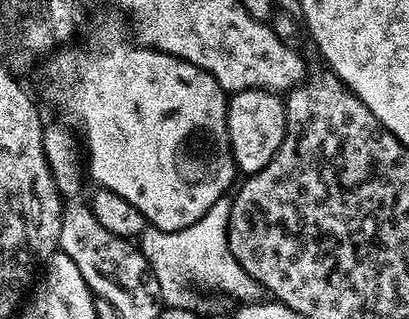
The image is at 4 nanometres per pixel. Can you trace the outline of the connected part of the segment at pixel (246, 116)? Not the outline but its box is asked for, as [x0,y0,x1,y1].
[228,90,288,176]

